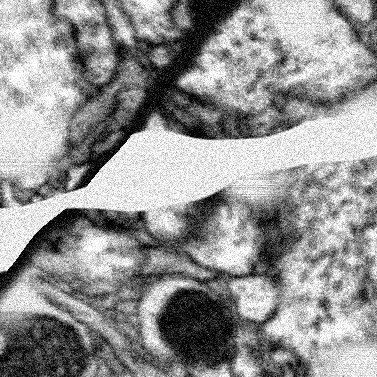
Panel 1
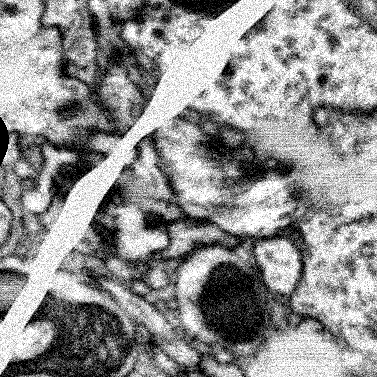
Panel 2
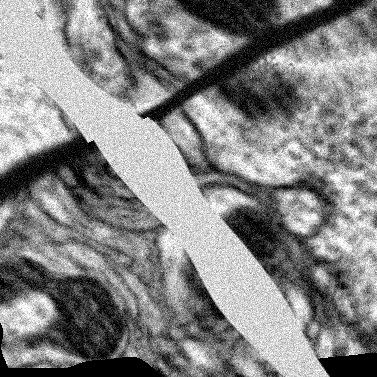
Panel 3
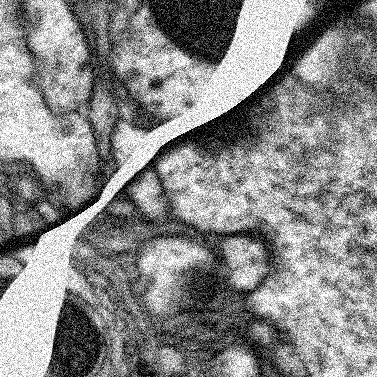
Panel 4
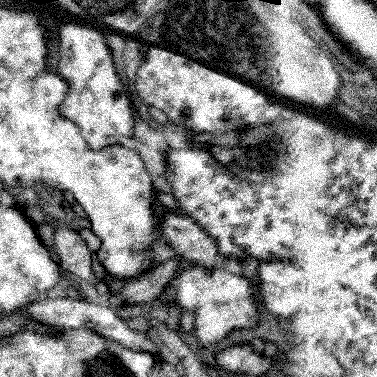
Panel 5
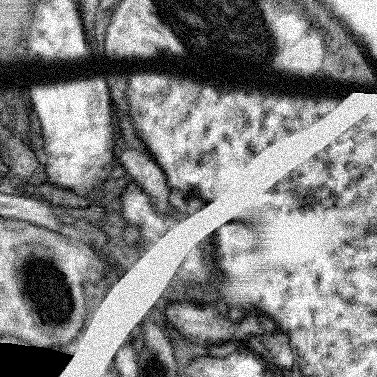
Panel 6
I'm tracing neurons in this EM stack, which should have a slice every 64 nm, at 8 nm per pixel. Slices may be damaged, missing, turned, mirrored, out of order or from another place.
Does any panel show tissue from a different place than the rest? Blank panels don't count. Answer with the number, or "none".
none

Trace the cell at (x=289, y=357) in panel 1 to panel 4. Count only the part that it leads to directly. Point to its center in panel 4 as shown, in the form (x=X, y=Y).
(x=261, y=332)

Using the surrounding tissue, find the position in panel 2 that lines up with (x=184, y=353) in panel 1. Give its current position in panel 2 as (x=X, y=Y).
(x=224, y=340)

